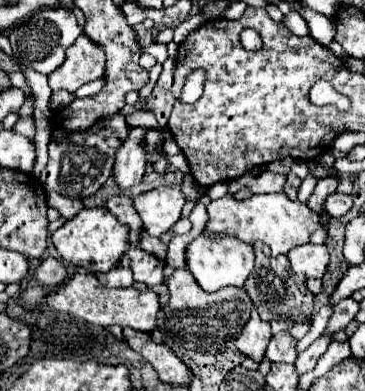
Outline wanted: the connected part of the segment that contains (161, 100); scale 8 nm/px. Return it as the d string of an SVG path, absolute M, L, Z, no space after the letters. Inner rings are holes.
M169 57L162 64L161 77L149 97L149 105L159 121L159 127L165 127L167 125L167 119L169 119L169 113L173 109L173 103L175 103L175 97L171 95L171 83L173 83L173 76L175 71L175 59Z

